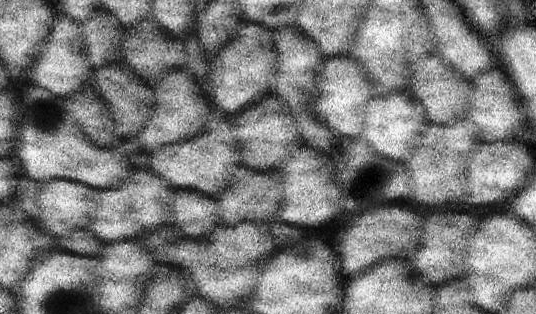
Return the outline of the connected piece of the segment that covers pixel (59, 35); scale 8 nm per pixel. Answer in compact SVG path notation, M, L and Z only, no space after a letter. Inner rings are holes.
M57 17L55 23L53 23L51 35L45 39L41 55L37 57L37 65L35 65L35 81L37 81L37 85L49 89L55 95L69 97L75 91L79 91L79 87L87 79L91 79L91 73L93 71L91 71L86 45L83 44L83 39L81 39L81 25L73 23L67 17ZM67 27L71 27L71 35L69 35ZM79 45L83 45L83 47L79 47Z

